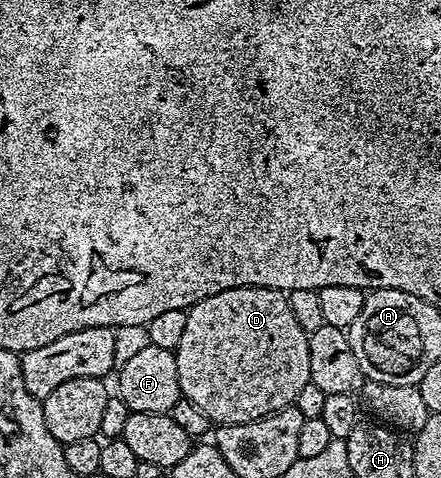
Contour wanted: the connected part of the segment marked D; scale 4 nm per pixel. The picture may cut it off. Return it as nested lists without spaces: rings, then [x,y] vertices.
[[[245,286],[243,288],[221,288],[212,296],[201,296],[195,304],[187,309],[188,317],[186,326],[182,326],[182,338],[175,348],[176,361],[178,362],[178,382],[180,383],[180,394],[183,399],[194,402],[202,410],[202,414],[208,416],[209,421],[217,425],[241,424],[247,420],[261,420],[271,412],[280,412],[289,407],[295,401],[298,390],[310,383],[310,350],[308,349],[308,333],[302,326],[298,326],[298,318],[288,305],[288,297],[283,292],[277,292],[274,288],[258,288]]]

